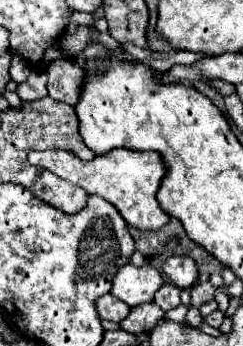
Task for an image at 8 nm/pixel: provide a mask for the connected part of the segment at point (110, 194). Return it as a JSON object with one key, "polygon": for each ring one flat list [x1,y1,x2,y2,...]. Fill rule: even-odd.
{"polygon":[[115,148,111,154,95,156,93,160,85,162,73,152,65,150,43,150,43,152,31,152,27,160,33,166,45,168,59,178,73,182,81,186,87,194,97,194,111,202,119,214,127,220,129,226,139,230,157,230,169,222,169,216,159,208,159,202,155,200,155,194,161,186,161,178,165,176,165,166,161,162,161,156,157,152,135,152,127,148]]}

